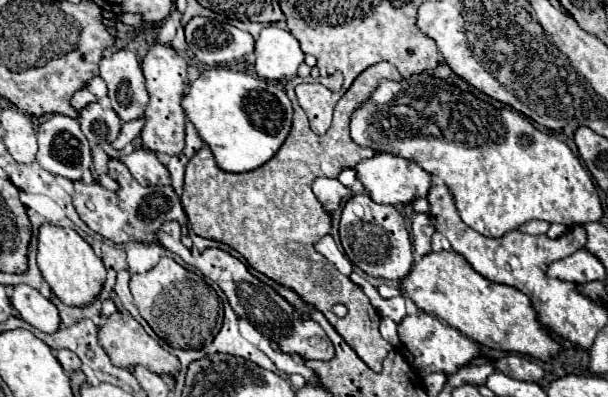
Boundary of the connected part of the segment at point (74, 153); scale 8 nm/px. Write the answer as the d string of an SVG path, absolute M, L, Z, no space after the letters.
M52 115L48 121L40 125L38 131L38 155L36 161L40 163L42 169L46 169L52 175L66 177L70 181L82 181L82 175L86 169L92 167L92 155L90 155L90 145L84 133L80 131L78 119L72 117L60 117Z

